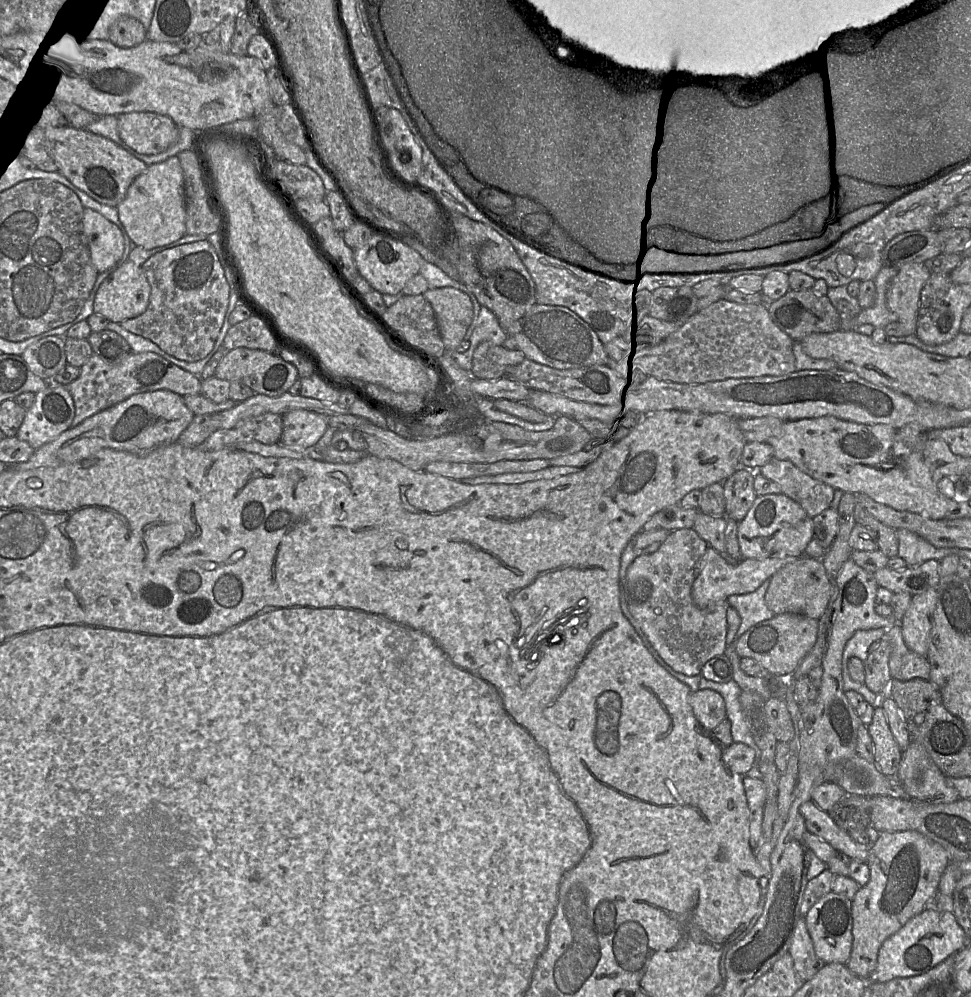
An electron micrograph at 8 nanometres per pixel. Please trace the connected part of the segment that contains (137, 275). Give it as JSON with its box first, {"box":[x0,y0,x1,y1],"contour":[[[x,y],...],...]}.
{"box":[93,260,151,323],"contour":[[[126,260],[99,286],[93,312],[121,323],[142,314],[148,307],[151,288],[141,266]]]}

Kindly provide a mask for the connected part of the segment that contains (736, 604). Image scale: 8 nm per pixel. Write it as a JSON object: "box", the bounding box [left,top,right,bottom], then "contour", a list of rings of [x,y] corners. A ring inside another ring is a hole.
{"box":[726,579,776,639],"contour":[[[766,579],[754,592],[730,595],[726,600],[734,607],[741,617],[741,624],[736,639],[756,624],[773,618],[776,614],[765,604],[765,594],[770,579]]]}

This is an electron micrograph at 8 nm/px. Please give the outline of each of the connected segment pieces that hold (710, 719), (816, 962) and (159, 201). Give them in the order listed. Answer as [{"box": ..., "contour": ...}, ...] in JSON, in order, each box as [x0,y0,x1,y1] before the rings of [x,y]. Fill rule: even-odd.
[{"box":[689,689,727,731],"contour":[[[699,689],[691,692],[689,703],[696,719],[710,731],[727,719],[725,700],[714,690]]]},{"box":[789,914,826,981],"contour":[[[801,914],[794,928],[789,954],[798,976],[804,981],[812,979],[826,965],[815,953],[805,918]]]},{"box":[116,155,186,249],"contour":[[[177,155],[151,164],[128,187],[124,199],[116,206],[118,218],[130,240],[143,249],[164,246],[186,235],[184,176]]]}]

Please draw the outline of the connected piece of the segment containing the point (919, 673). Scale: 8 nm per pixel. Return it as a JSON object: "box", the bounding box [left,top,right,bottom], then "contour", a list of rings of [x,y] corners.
{"box":[886,625,930,681],"contour":[[[900,625],[886,630],[892,646],[889,670],[893,679],[907,681],[914,678],[930,679],[930,664],[926,657],[911,651],[905,644]]]}

